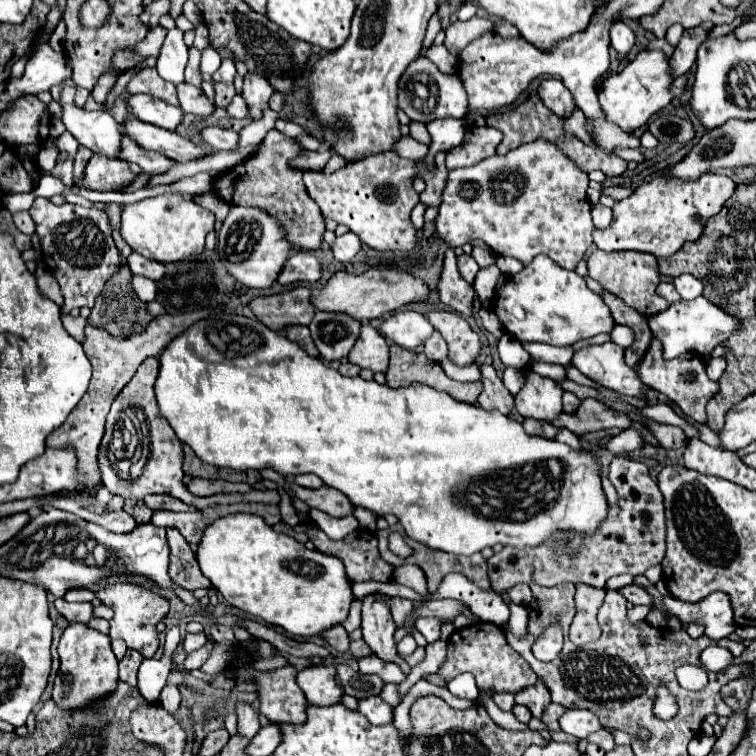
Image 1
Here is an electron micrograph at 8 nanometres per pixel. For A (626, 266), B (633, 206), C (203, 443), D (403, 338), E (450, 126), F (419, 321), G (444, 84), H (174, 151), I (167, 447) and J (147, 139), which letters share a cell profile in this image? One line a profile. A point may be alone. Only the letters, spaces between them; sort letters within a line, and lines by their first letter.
A
B
C
D F
E
G
H J
I

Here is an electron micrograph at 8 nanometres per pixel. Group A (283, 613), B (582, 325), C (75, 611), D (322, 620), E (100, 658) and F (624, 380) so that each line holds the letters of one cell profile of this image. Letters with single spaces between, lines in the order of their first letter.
A D
B
C
E
F

